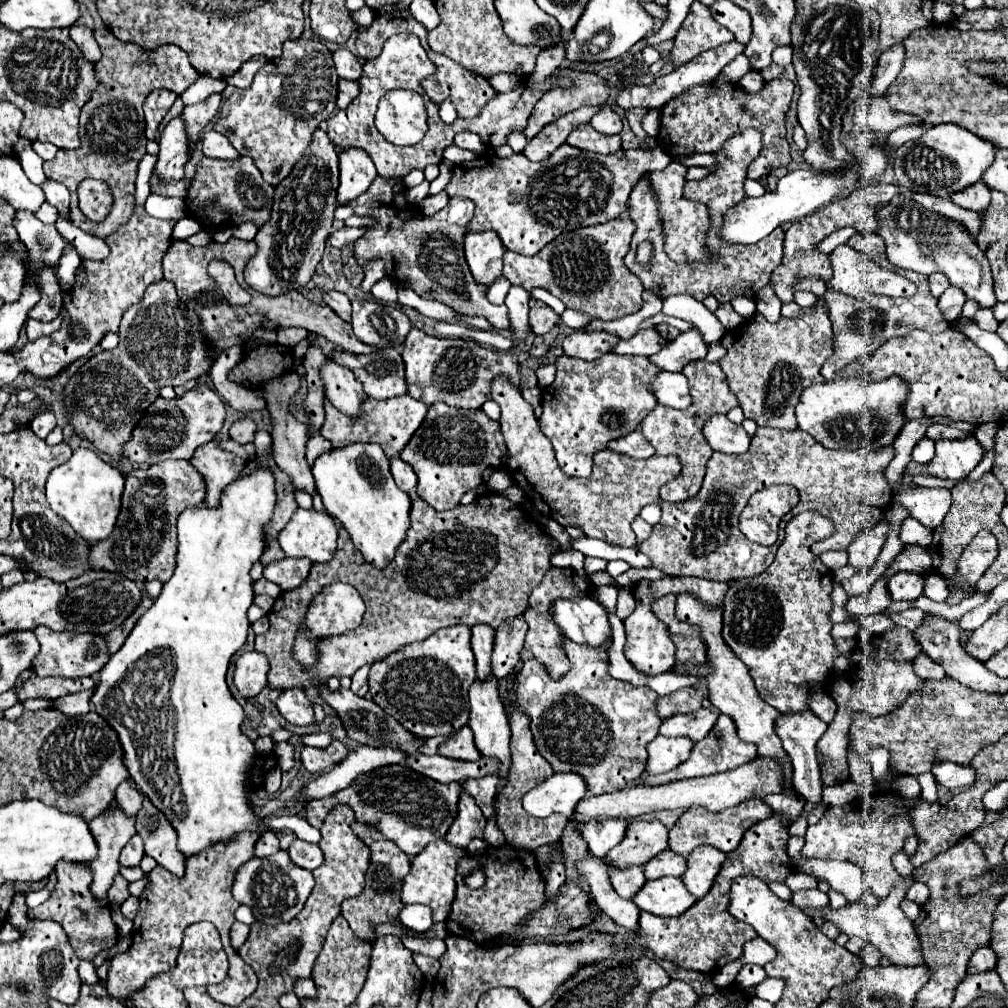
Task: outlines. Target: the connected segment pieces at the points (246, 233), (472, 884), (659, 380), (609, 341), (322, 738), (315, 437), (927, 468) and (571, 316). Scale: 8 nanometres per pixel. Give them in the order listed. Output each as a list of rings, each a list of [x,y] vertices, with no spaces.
[[[246,222],[246,224],[240,224],[234,228],[234,236],[240,240],[254,240],[256,232],[258,232],[258,228],[252,222]]]
[[[474,870],[472,874],[464,876],[464,884],[466,884],[468,888],[472,888],[472,890],[484,886],[484,882],[486,882],[486,878],[484,878],[484,870]]]
[[[660,372],[652,382],[652,392],[662,406],[684,410],[692,404],[690,386],[682,372]]]
[[[572,332],[564,338],[562,348],[564,354],[574,356],[574,358],[582,358],[582,360],[596,360],[602,354],[610,352],[620,338],[606,334],[606,332]]]
[[[313,733],[301,737],[301,741],[304,745],[313,746],[317,748],[327,747],[332,742],[332,740],[333,738],[326,733]]]
[[[318,430],[316,432],[312,432],[312,436],[308,440],[308,448],[306,448],[306,456],[308,456],[308,462],[312,464],[314,462],[314,458],[316,456],[320,456],[320,454],[324,454],[326,450],[330,450],[332,448],[332,444],[330,444],[330,440],[326,440]]]
[[[974,436],[962,440],[940,440],[936,442],[934,458],[928,464],[920,464],[916,474],[936,476],[942,480],[962,480],[976,468],[982,454],[984,452]]]
[[[566,308],[560,317],[564,324],[574,330],[581,329],[588,320],[592,320],[590,316],[582,316],[580,312],[576,312],[576,310],[569,308]]]

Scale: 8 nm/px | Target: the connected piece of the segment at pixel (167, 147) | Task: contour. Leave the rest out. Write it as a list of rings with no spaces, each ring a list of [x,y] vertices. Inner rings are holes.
[[[176,116],[162,132],[158,162],[154,170],[160,174],[160,178],[176,180],[184,176],[188,160],[188,134],[184,134],[184,122],[180,122],[180,116]]]

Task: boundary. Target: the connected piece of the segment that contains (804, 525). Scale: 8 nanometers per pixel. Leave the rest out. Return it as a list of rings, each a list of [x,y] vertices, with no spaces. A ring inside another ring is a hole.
[[[800,512],[786,524],[786,538],[780,544],[774,562],[766,572],[754,578],[736,580],[726,592],[724,600],[724,640],[732,652],[748,666],[750,676],[756,682],[760,696],[784,714],[808,712],[808,698],[826,692],[830,694],[830,682],[834,680],[834,660],[840,656],[830,634],[832,630],[832,572],[810,552],[810,544],[830,538],[834,526],[830,518],[820,512]]]

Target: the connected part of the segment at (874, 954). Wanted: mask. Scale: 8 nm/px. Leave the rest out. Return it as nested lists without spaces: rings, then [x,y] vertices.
[[[866,944],[864,950],[862,950],[862,954],[860,954],[860,958],[862,958],[864,966],[876,966],[876,964],[880,964],[882,954],[880,954],[880,950],[876,950],[876,946]]]

